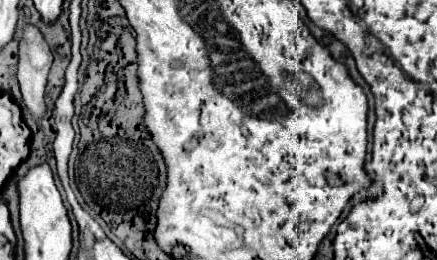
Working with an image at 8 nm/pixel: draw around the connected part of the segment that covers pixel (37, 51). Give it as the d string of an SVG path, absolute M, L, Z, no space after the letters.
M25 24L23 36L19 40L17 58L19 58L17 80L21 86L23 102L31 110L35 120L39 120L47 112L43 96L45 96L45 84L53 62L53 54L37 26Z

